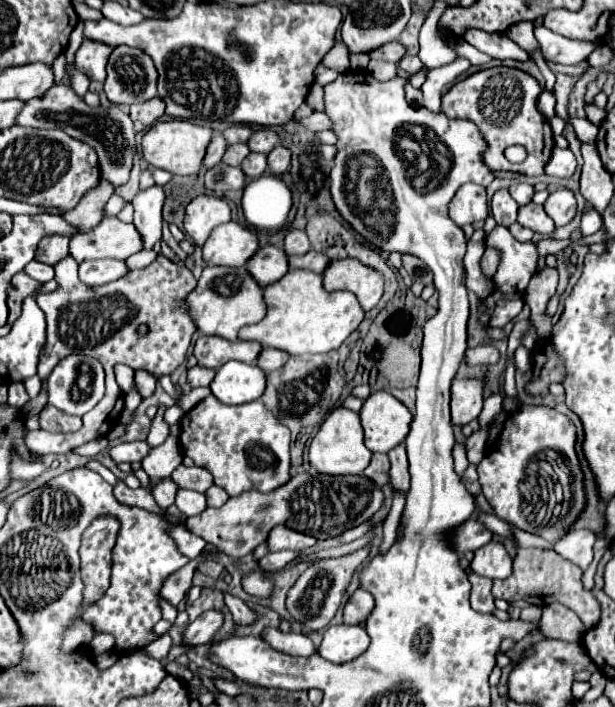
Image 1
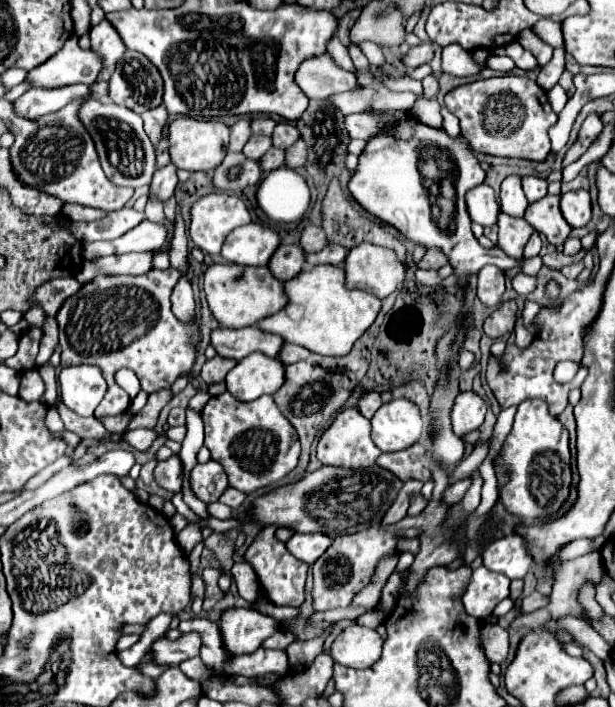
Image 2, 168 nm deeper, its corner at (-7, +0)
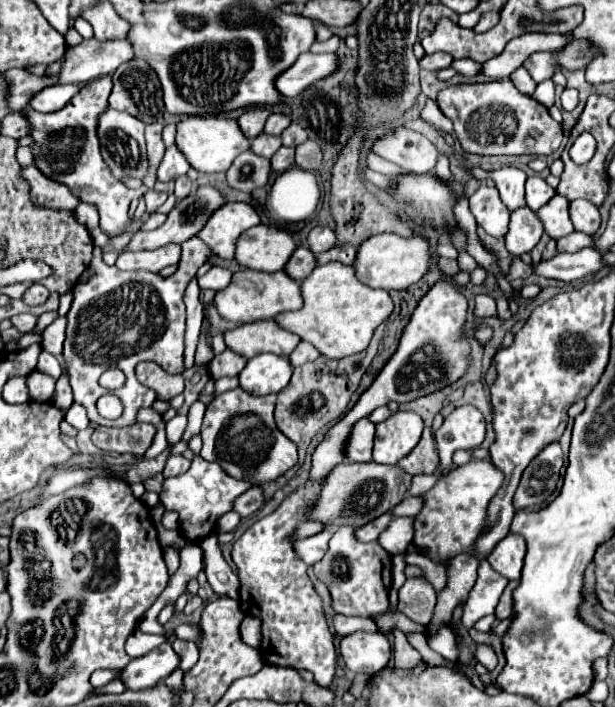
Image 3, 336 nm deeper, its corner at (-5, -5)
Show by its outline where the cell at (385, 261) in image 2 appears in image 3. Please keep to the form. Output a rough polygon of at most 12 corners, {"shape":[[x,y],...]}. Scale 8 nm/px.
{"shape":[[373,235],[357,249],[355,275],[371,289],[401,291],[429,267],[413,235]]}

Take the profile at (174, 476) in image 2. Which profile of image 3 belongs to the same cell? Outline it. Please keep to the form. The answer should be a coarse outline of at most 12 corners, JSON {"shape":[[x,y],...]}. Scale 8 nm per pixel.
{"shape":[[171,455],[163,469],[165,477],[177,477],[191,465],[181,455]]}

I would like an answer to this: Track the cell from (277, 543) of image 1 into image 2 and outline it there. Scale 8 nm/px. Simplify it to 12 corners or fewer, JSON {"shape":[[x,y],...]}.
{"shape":[[293,534],[287,548],[313,564],[333,540],[327,534]]}

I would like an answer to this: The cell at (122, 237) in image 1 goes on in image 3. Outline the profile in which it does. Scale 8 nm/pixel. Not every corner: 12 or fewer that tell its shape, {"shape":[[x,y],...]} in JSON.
{"shape":[[211,185],[173,207],[159,229],[135,233],[125,249],[107,251],[107,265],[125,251],[183,243],[225,199]]}

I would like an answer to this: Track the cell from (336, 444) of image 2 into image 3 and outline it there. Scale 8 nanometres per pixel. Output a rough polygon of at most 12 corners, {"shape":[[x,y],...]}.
{"shape":[[353,425],[343,449],[345,461],[369,463],[375,425]]}

